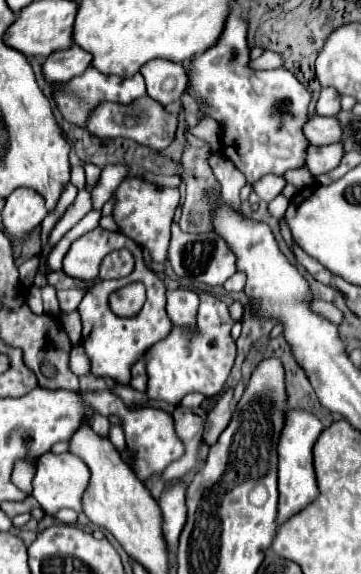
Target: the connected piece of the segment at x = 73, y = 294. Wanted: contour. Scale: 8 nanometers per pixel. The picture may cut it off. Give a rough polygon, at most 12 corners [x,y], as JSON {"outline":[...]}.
{"outline":[[87,289],[57,291],[63,313],[77,309]]}

